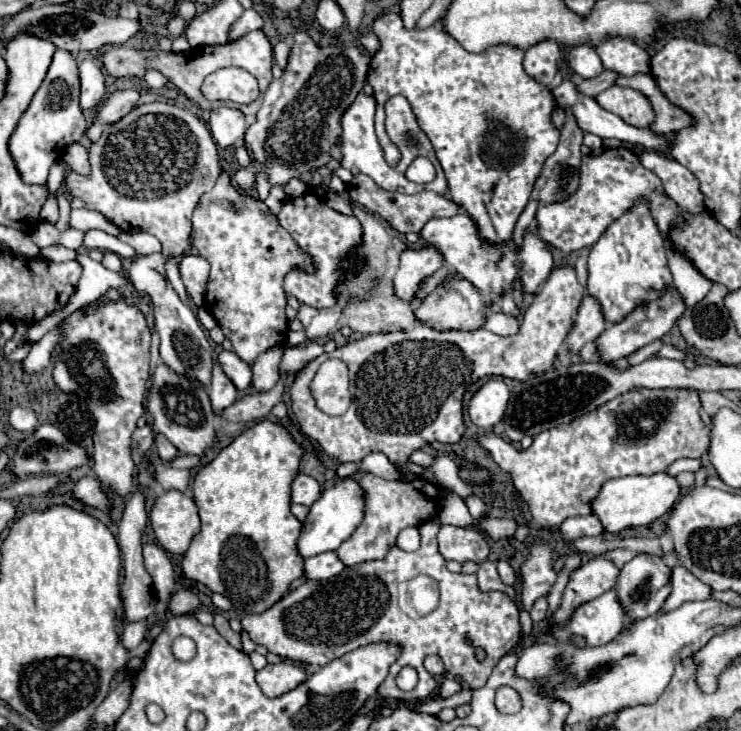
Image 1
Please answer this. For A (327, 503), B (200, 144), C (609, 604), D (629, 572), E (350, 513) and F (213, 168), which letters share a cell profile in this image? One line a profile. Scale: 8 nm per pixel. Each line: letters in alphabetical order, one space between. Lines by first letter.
A E
B F
C
D

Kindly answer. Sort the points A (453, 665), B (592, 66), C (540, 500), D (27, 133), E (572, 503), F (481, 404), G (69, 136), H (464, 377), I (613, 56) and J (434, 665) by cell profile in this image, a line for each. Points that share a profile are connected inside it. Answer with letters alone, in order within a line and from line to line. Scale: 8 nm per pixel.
A
B
C E
D G
F
H
I
J

